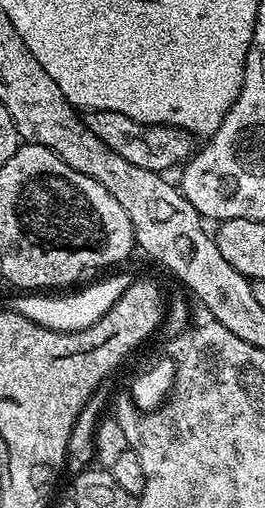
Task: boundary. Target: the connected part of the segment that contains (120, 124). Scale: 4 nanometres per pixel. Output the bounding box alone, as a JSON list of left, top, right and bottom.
[84,111,196,173]

